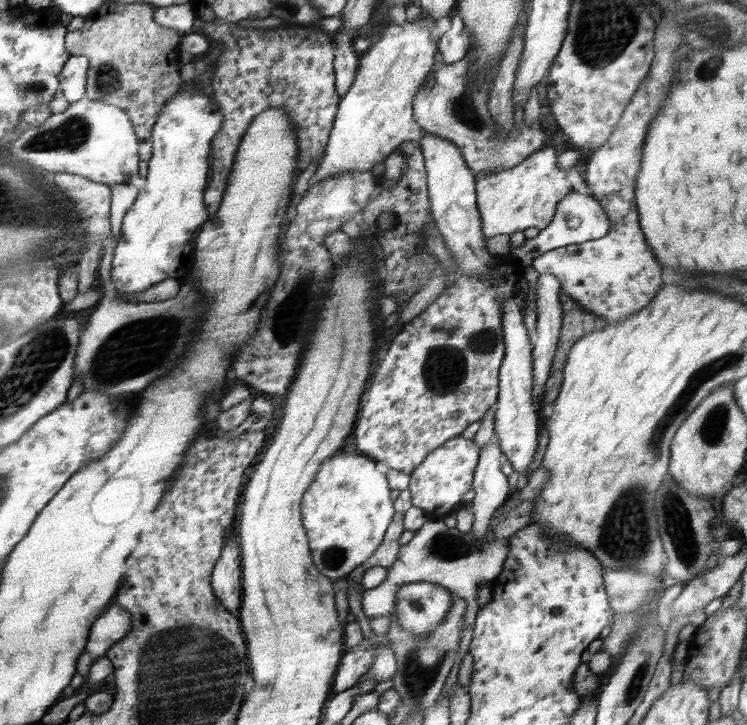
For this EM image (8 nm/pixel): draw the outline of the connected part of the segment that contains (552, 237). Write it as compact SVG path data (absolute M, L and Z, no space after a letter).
M568 191L558 202L552 222L543 228L533 239L526 239L522 247L510 250L524 263L524 266L532 264L533 260L556 248L578 244L586 241L595 241L604 236L610 228L608 215L604 212L601 204L591 195L581 194L578 191Z

